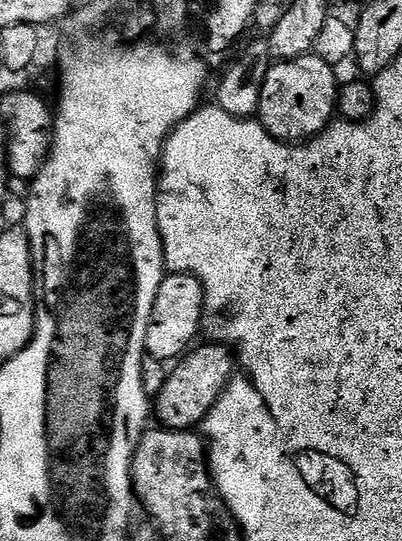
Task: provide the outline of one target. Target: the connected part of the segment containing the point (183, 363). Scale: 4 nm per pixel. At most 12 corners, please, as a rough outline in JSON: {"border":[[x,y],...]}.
{"border":[[223,342],[193,347],[154,397],[163,427],[203,425],[237,371]]}

